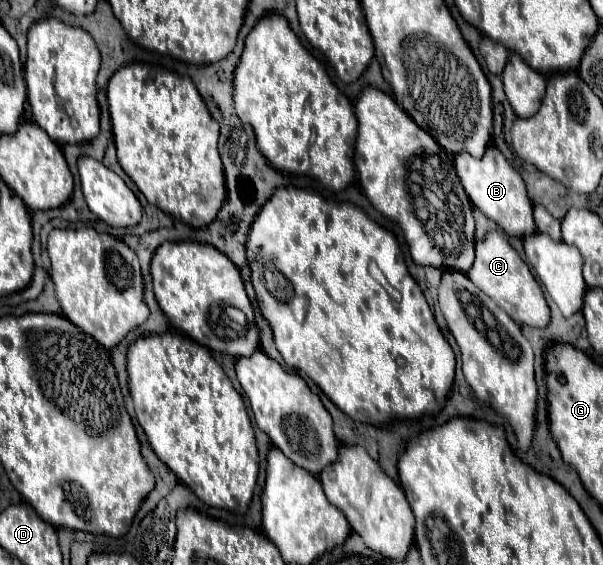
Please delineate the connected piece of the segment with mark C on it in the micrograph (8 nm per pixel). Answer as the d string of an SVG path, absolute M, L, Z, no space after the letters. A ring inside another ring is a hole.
M490 231L484 241L476 243L476 261L468 271L468 279L482 289L488 297L492 297L518 325L530 327L546 327L550 323L550 309L546 305L544 293L530 273L528 265L514 251L514 247L502 237L498 231Z

